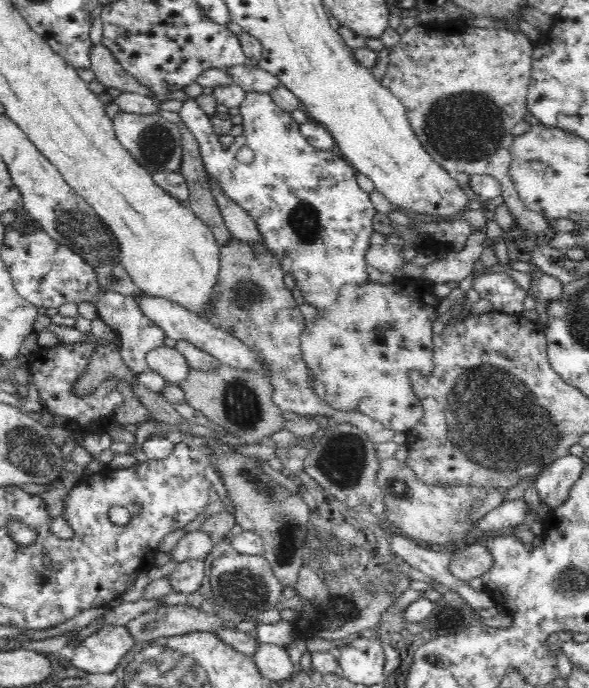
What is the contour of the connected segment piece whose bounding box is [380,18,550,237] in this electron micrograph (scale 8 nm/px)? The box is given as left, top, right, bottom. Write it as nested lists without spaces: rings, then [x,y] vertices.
[[[454,18],[444,22],[420,22],[420,24],[406,29],[406,32],[401,35],[399,42],[389,49],[389,64],[384,77],[380,81],[382,86],[385,86],[390,92],[393,92],[394,96],[401,99],[403,105],[406,107],[408,120],[410,121],[412,128],[415,130],[419,141],[423,144],[423,147],[427,152],[432,155],[432,158],[446,171],[452,175],[462,172],[469,175],[489,174],[496,177],[503,187],[503,207],[511,213],[514,227],[522,231],[523,237],[530,234],[538,235],[539,233],[544,233],[550,230],[549,222],[546,222],[546,219],[542,215],[537,214],[532,211],[532,209],[528,209],[528,207],[520,201],[520,196],[516,191],[516,186],[514,185],[511,174],[509,173],[511,167],[511,146],[515,137],[512,134],[512,129],[515,124],[524,121],[524,116],[529,112],[527,107],[527,94],[531,83],[532,52],[537,44],[539,43],[532,43],[524,34],[518,31],[500,27],[480,28],[469,26],[464,21],[464,18]]]

